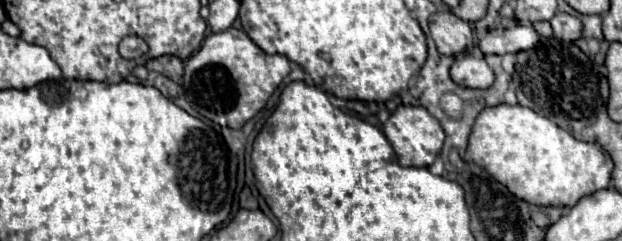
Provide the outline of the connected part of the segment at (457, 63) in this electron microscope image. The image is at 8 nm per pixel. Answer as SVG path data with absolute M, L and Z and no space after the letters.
M462 54L454 60L450 68L450 78L462 88L490 88L494 84L494 72L486 64L484 58L474 58L470 54Z

